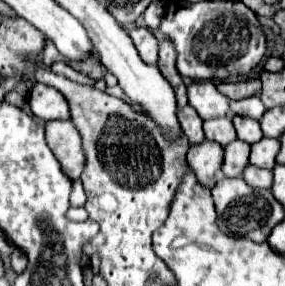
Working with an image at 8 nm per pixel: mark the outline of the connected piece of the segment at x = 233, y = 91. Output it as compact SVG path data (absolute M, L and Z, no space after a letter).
M245 78L239 82L219 82L217 88L229 98L229 100L243 100L249 96L259 94L261 80L259 78Z

